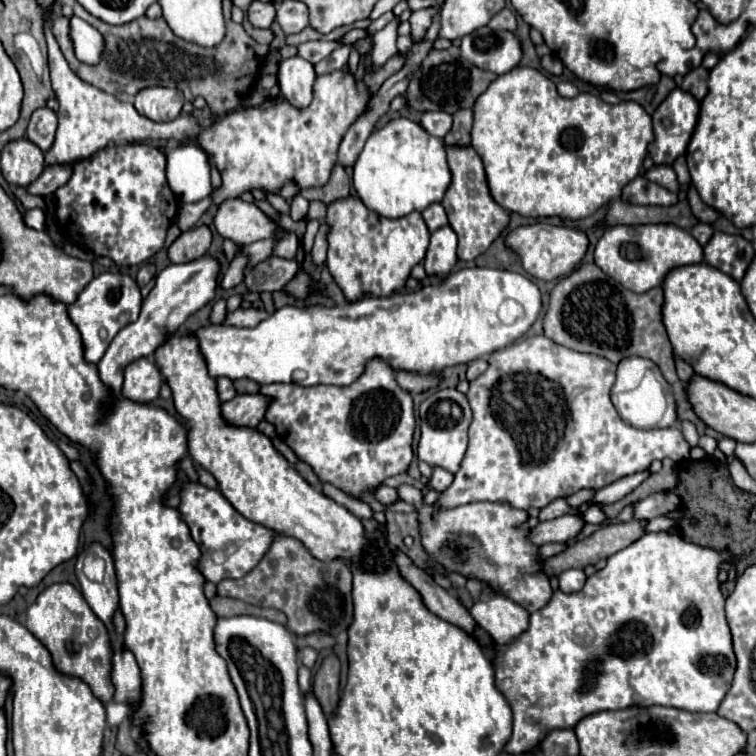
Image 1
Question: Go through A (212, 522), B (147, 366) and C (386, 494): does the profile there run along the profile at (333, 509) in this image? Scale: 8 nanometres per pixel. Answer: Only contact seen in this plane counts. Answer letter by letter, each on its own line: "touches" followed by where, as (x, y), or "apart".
A: touches (243, 515)
B: touches (158, 368)
C: apart

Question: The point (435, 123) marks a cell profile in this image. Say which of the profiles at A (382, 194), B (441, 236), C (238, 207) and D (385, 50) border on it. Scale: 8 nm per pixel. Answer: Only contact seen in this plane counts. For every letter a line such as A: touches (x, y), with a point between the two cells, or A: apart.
A: touches (428, 132)
B: apart
C: apart
D: apart

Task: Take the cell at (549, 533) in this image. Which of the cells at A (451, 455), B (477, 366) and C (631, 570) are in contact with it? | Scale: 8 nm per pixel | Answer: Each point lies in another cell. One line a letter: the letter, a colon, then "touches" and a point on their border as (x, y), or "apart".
A: apart
B: apart
C: apart

